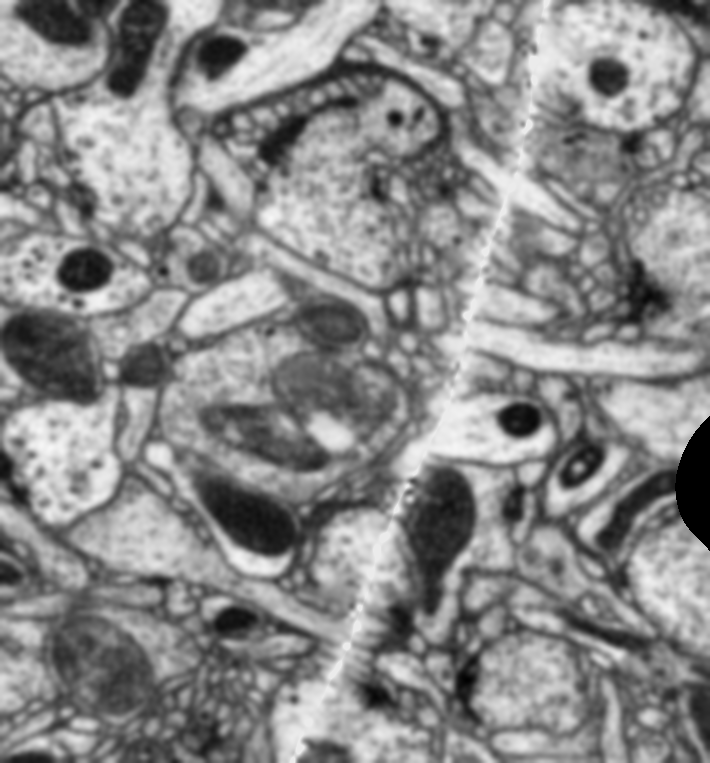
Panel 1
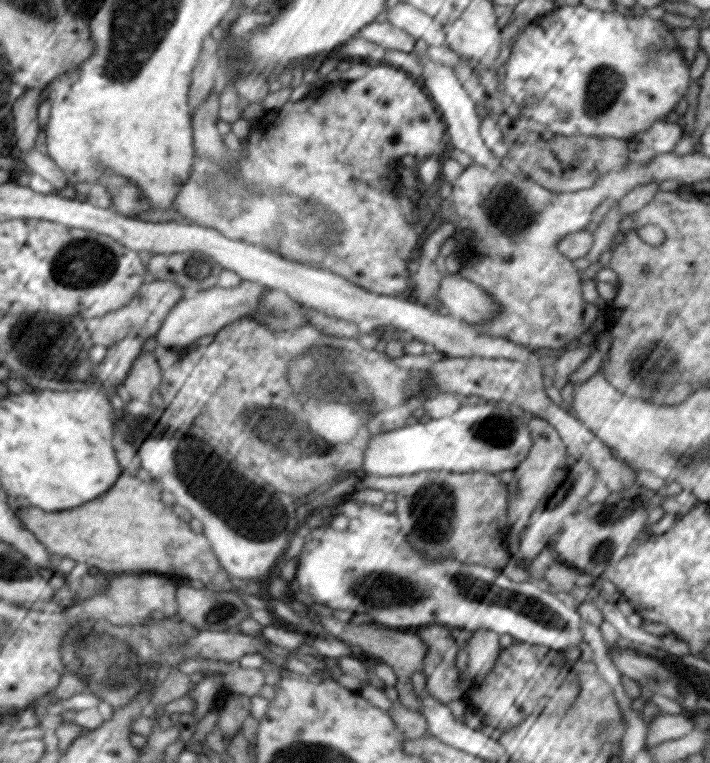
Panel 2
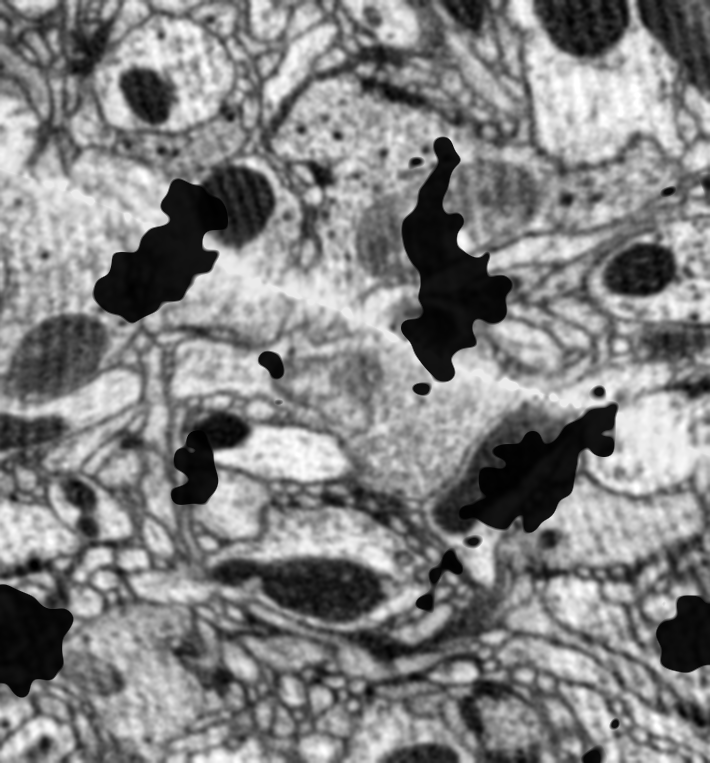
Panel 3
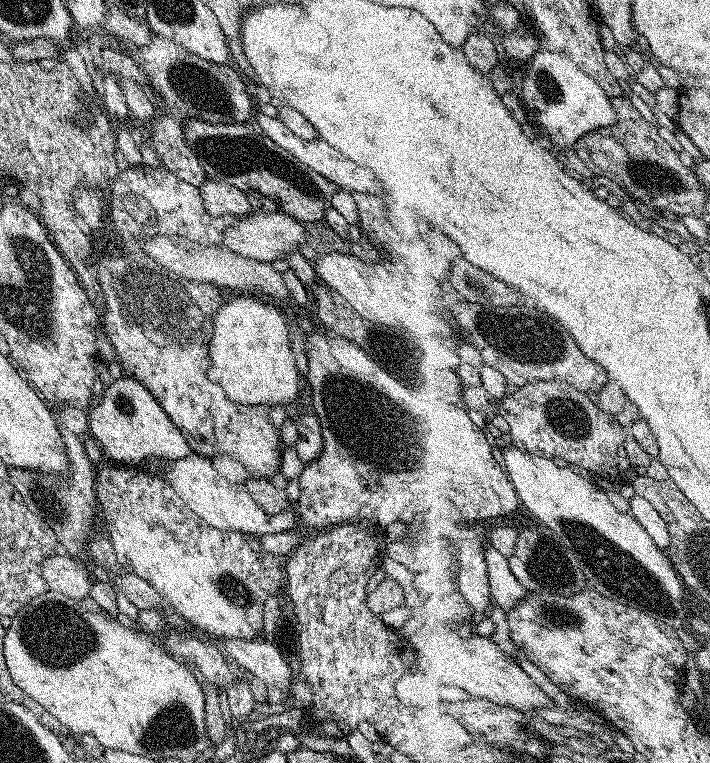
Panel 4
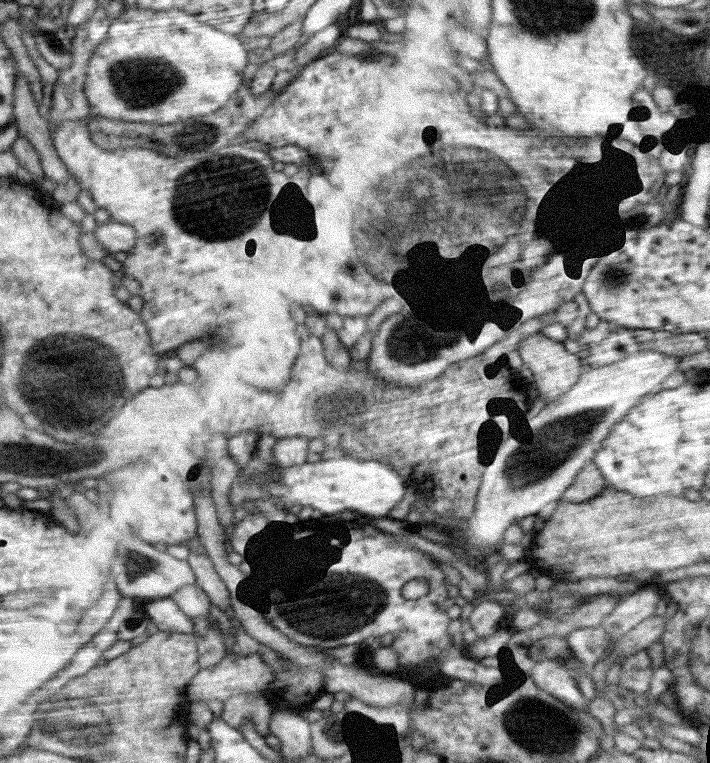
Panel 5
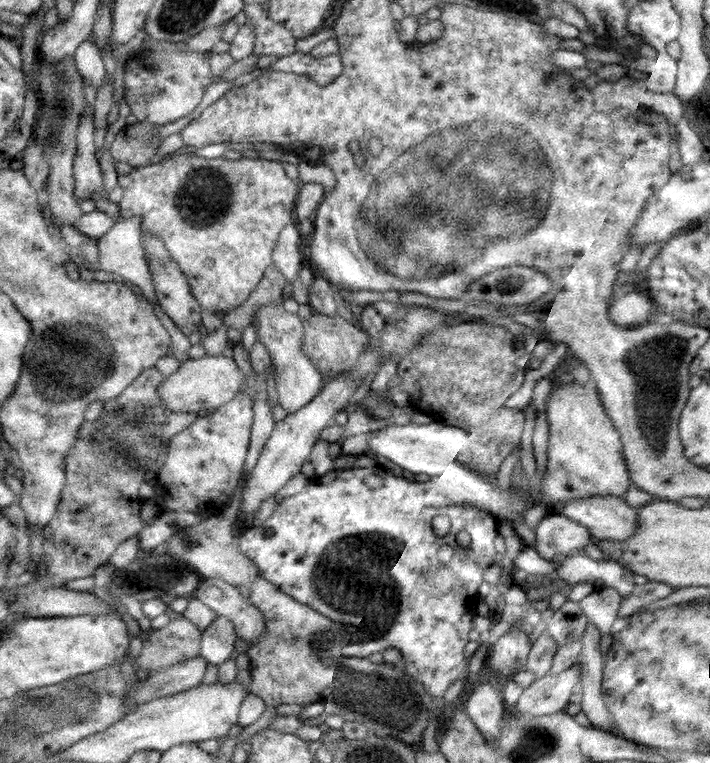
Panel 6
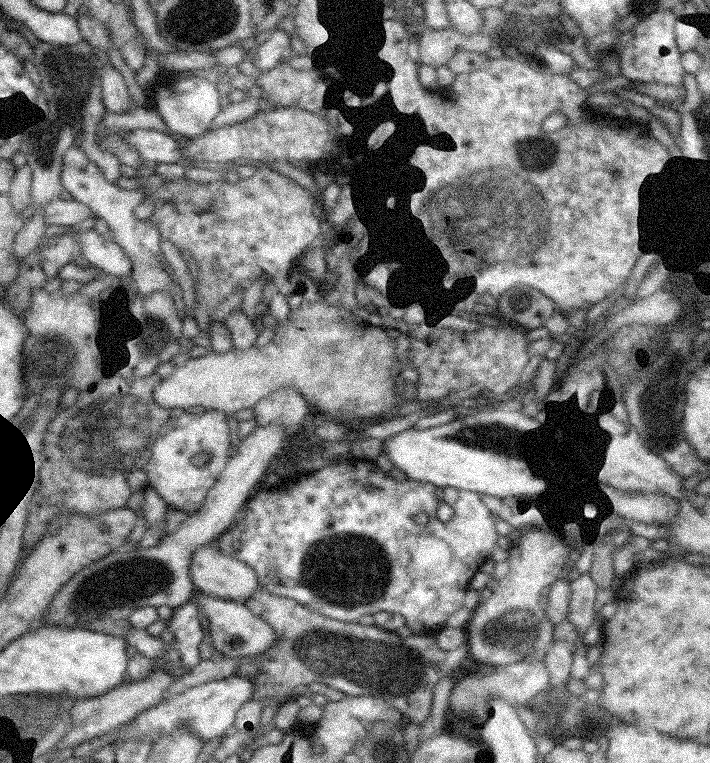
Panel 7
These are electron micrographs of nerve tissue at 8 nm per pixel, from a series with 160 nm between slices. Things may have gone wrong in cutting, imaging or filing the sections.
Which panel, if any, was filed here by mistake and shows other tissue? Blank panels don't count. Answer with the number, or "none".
4

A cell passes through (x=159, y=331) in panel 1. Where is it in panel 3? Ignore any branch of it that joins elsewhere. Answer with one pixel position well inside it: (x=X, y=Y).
(x=578, y=311)

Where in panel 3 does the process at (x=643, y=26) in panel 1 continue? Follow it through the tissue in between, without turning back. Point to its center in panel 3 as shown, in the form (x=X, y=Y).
(x=168, y=76)

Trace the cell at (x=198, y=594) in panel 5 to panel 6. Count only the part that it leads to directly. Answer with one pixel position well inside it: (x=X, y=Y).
(x=228, y=601)

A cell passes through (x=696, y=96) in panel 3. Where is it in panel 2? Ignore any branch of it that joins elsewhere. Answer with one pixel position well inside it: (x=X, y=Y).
(x=24, y=108)

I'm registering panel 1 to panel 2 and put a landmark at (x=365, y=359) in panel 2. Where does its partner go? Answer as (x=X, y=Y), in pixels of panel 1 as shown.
(x=362, y=367)

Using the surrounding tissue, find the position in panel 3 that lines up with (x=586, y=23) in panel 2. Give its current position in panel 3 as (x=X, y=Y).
(x=148, y=25)

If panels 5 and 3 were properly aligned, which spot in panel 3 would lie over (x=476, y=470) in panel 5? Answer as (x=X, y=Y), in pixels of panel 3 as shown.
(x=462, y=451)

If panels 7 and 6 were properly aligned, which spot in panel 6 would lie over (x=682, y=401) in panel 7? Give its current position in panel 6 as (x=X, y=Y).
(x=678, y=405)

